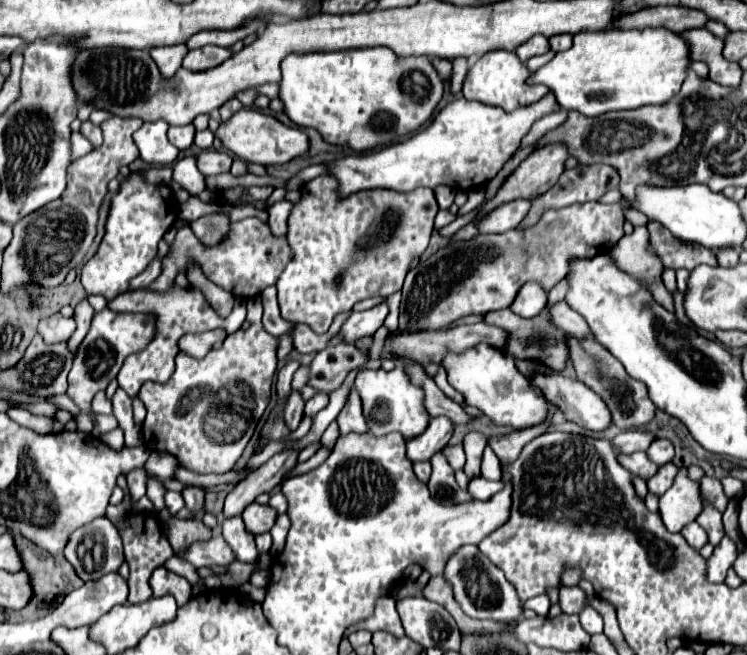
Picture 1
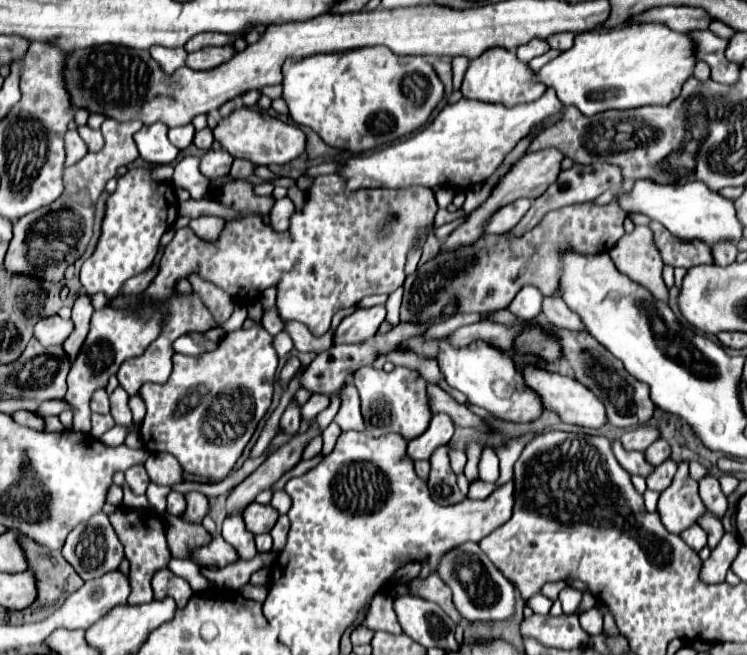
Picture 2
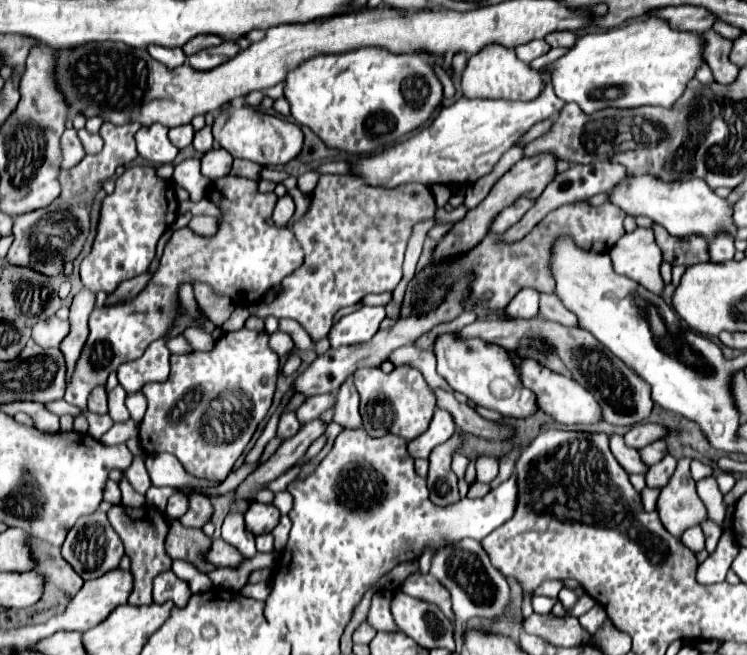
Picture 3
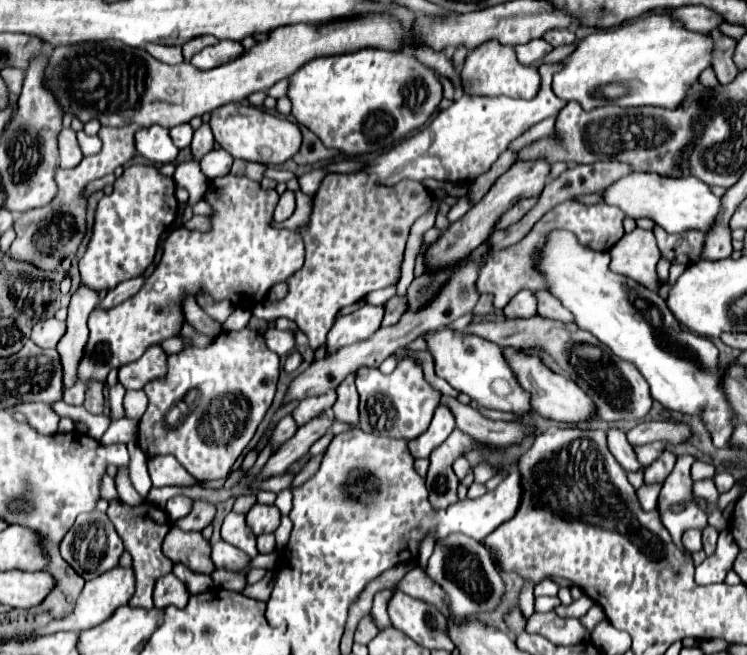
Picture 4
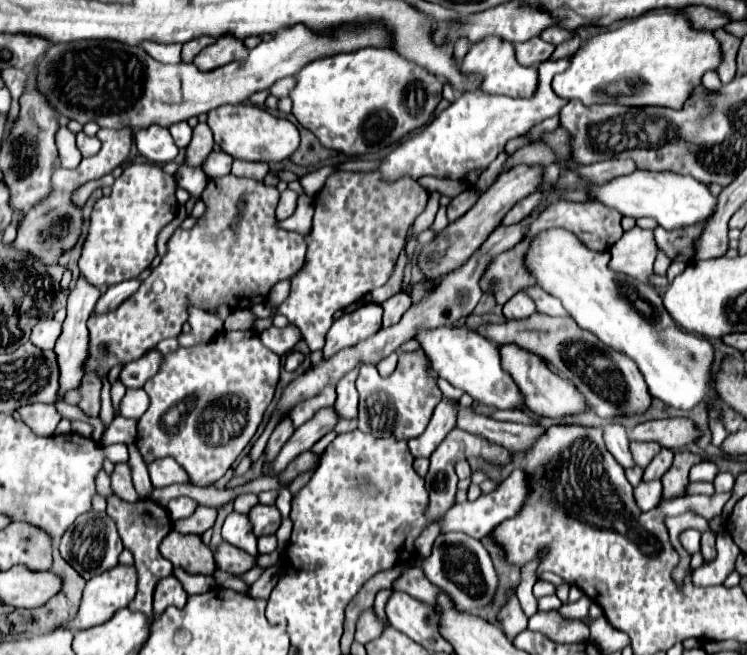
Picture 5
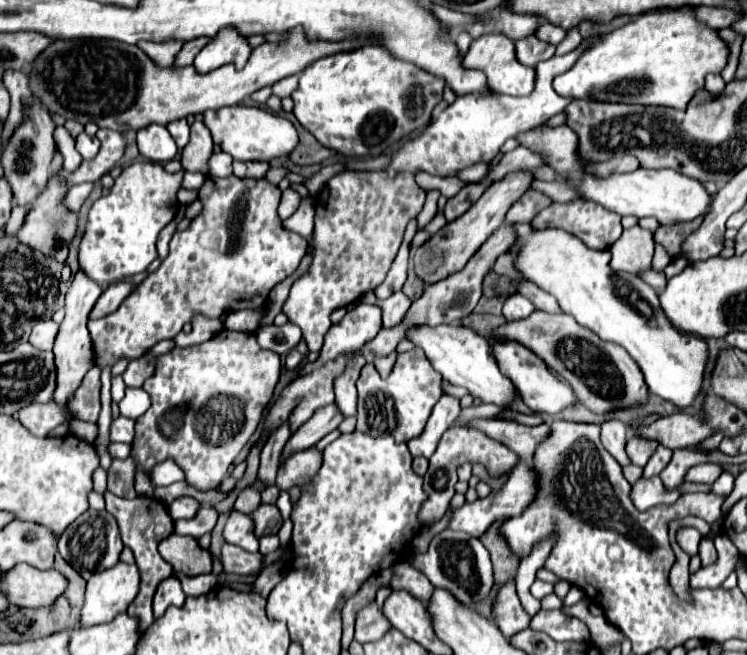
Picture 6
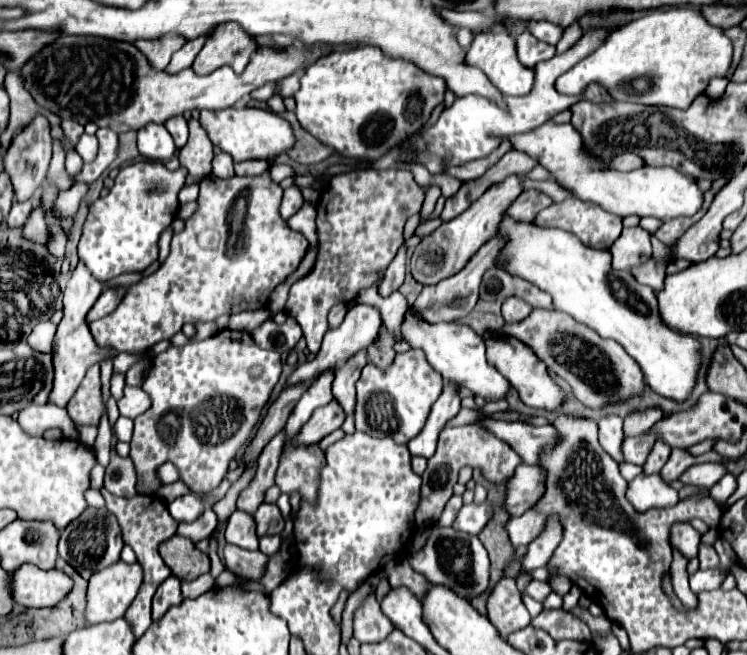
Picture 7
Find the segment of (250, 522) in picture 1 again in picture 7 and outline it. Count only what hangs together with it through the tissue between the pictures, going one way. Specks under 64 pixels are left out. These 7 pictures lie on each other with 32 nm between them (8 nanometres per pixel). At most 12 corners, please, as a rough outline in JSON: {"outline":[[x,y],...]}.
{"outline":[[262,504],[254,520],[258,536],[284,530],[284,516],[276,504]]}

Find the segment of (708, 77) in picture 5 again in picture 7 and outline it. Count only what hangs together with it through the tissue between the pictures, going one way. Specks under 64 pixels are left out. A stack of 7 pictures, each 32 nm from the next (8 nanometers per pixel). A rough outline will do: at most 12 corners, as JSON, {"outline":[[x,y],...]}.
{"outline":[[712,78],[704,94],[718,100],[724,94],[728,80]]}

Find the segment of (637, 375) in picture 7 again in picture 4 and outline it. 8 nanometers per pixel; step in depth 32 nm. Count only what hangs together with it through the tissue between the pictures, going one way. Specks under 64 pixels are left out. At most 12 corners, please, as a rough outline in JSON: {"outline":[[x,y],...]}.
{"outline":[[480,322],[468,334],[556,360],[602,420],[638,420],[648,382],[574,322]]}

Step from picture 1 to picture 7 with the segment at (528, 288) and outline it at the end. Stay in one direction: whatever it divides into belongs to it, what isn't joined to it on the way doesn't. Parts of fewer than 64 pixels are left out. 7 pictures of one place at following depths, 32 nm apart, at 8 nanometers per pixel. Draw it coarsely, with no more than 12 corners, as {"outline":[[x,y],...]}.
{"outline":[[512,300],[502,304],[502,318],[506,324],[524,320],[532,306],[524,300]]}

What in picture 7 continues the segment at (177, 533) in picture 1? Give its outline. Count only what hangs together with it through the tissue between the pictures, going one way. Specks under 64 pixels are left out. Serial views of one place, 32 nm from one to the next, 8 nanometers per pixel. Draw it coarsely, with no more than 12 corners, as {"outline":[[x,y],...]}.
{"outline":[[174,536],[160,546],[164,564],[178,580],[210,570],[194,542]]}

